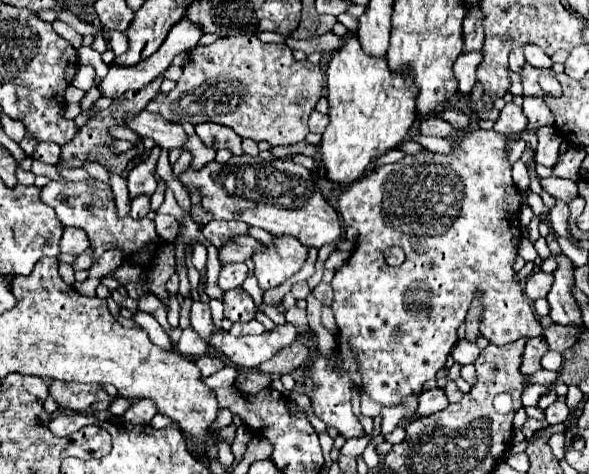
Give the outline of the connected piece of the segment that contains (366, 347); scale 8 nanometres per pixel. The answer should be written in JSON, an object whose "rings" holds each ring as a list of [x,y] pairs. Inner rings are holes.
{"rings":[[[473,130],[473,132],[467,132],[465,138],[459,142],[457,150],[449,156],[443,156],[443,154],[433,154],[433,152],[421,152],[421,154],[415,154],[415,156],[405,156],[403,160],[395,162],[395,164],[387,164],[387,166],[381,166],[381,168],[375,168],[371,174],[363,176],[359,182],[353,182],[349,188],[343,190],[343,194],[339,196],[339,214],[345,222],[345,226],[353,226],[359,230],[359,240],[357,240],[357,246],[351,254],[351,258],[335,272],[335,278],[331,282],[333,290],[335,290],[335,298],[333,298],[333,312],[335,312],[335,320],[337,320],[337,326],[339,326],[339,346],[337,346],[337,364],[341,368],[341,372],[333,372],[333,366],[329,362],[327,356],[317,356],[317,360],[313,362],[311,370],[309,370],[309,376],[305,378],[305,394],[311,398],[311,406],[313,406],[313,412],[327,424],[327,426],[333,426],[337,428],[341,436],[345,438],[355,438],[364,436],[364,430],[360,424],[357,416],[353,413],[351,408],[351,386],[359,386],[363,392],[367,392],[375,402],[379,402],[381,406],[397,406],[401,404],[405,398],[409,396],[421,396],[423,394],[423,384],[427,380],[431,380],[447,362],[447,356],[451,354],[451,348],[455,346],[455,340],[457,340],[457,328],[459,324],[465,320],[465,314],[471,306],[471,300],[475,296],[477,290],[481,290],[485,296],[483,296],[483,306],[485,306],[485,312],[483,312],[483,322],[481,322],[481,332],[483,336],[501,346],[501,344],[507,344],[507,342],[515,342],[519,338],[531,338],[531,336],[541,336],[541,322],[539,318],[535,316],[529,300],[525,298],[525,292],[523,292],[523,284],[521,280],[517,278],[517,272],[513,270],[513,262],[517,258],[517,250],[519,250],[519,240],[521,240],[521,228],[519,228],[519,210],[521,210],[521,202],[523,202],[523,196],[521,192],[517,190],[513,178],[511,178],[511,162],[509,162],[509,154],[511,154],[511,142],[517,142],[521,140],[521,136],[517,138],[509,138],[509,136],[503,136],[503,134],[497,134],[493,130]],[[385,244],[397,244],[405,250],[405,262],[397,268],[389,268],[385,262],[383,262],[383,250],[385,250]],[[391,358],[399,358],[397,362],[401,364],[401,368],[391,368],[395,364],[395,360]]]}

